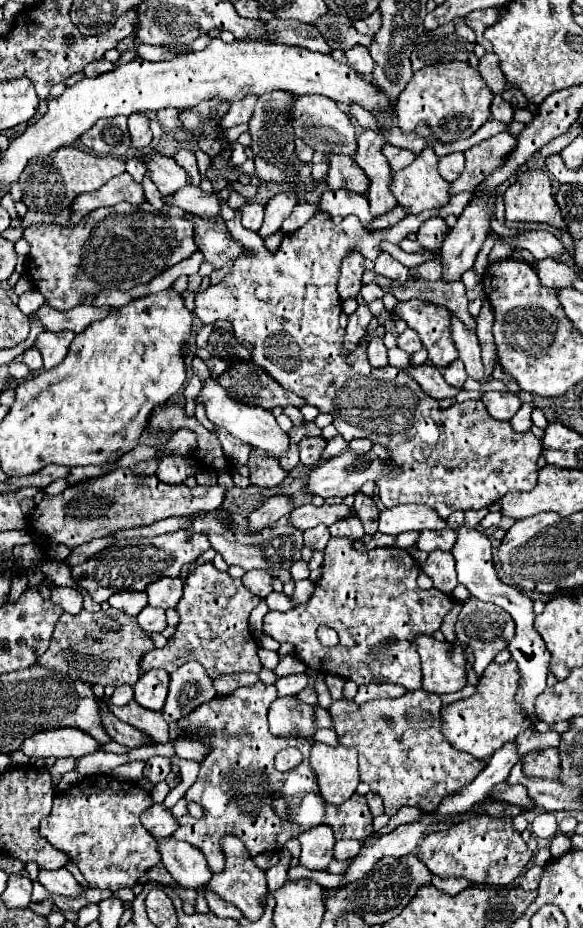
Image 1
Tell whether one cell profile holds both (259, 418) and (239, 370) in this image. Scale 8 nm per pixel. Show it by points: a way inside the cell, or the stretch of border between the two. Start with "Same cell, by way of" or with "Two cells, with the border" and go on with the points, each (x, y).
Two cells, with the border (214, 378), (238, 401), (244, 402), (246, 405), (255, 405), (262, 409), (271, 410)

